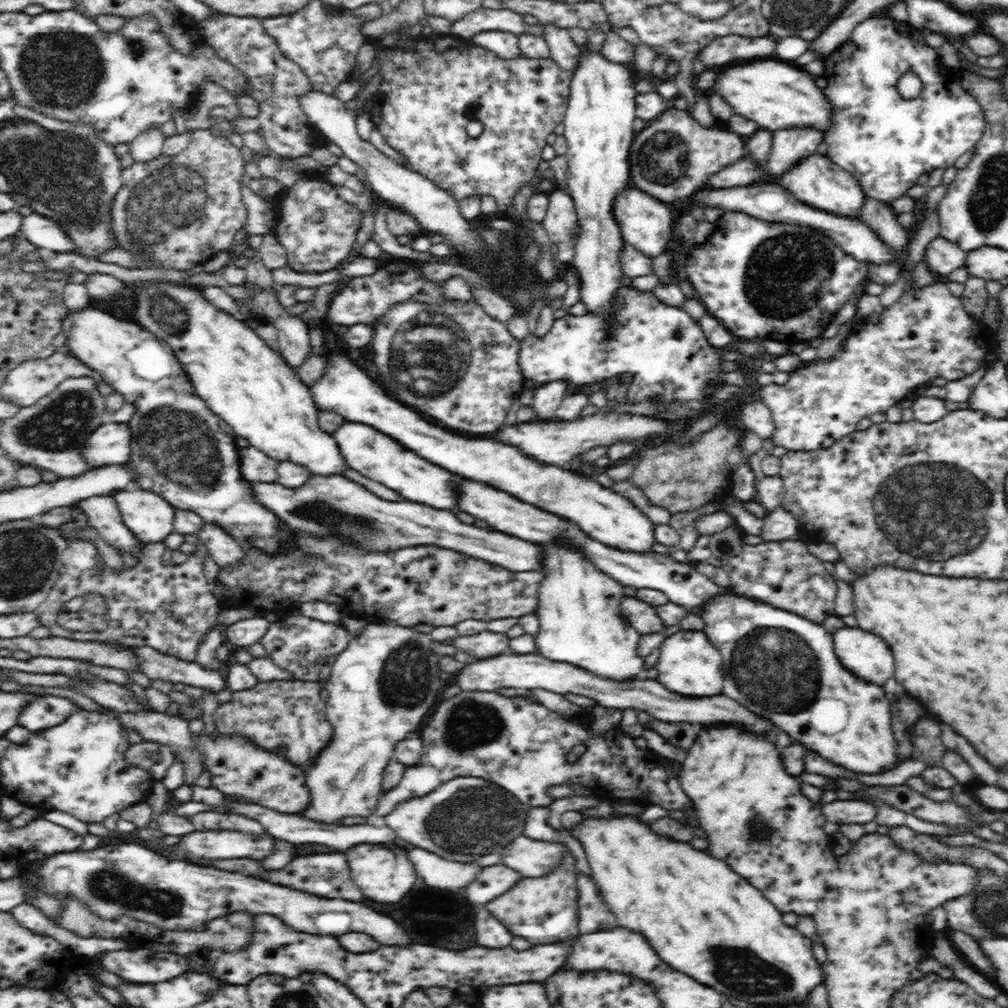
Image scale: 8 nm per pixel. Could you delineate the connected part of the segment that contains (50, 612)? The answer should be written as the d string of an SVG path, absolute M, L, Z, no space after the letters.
M76 539L67 547L64 570L54 586L48 591L42 604L36 607L41 626L50 629L50 637L66 636L70 630L62 628L56 619L62 611L62 604L76 596L96 593L107 603L109 626L104 632L93 632L94 640L106 643L139 644L154 647L183 661L194 662L198 644L204 636L217 628L217 614L223 605L209 589L203 555L194 552L186 564L170 566L164 564L162 556L167 549L164 544L140 544L142 552L138 554L136 568L124 568L112 572L108 566L98 566L98 552L92 541Z

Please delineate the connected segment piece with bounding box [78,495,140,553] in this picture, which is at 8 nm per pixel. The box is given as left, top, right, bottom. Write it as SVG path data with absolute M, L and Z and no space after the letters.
M94 496L80 500L78 510L86 515L88 525L100 533L108 545L126 553L135 551L135 544L140 540L123 525L122 516L112 496Z

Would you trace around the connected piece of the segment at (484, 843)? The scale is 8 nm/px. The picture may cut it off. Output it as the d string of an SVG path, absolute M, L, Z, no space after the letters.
M454 778L422 798L400 802L384 818L398 840L453 861L466 861L510 846L514 838L523 834L529 810L529 805L489 779Z

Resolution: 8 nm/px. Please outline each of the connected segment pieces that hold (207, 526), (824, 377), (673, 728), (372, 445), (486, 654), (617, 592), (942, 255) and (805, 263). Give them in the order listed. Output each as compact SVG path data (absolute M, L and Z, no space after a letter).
M203 522L197 536L219 568L238 564L244 558L244 545L220 524Z
M945 280L932 284L932 286L924 286L924 288L913 288L904 292L902 296L894 303L881 312L881 319L877 323L871 323L870 321L863 319L862 324L855 324L853 330L847 335L846 344L841 345L840 350L834 353L832 358L824 363L812 363L803 364L796 371L789 373L788 381L785 384L778 385L777 383L770 383L769 385L760 388L759 397L760 401L764 401L764 404L768 406L773 416L774 432L773 432L773 444L775 446L784 446L788 451L812 451L812 450L824 450L830 448L830 446L836 444L841 438L848 437L856 431L856 424L870 416L870 414L876 414L876 412L886 412L890 406L898 404L898 402L905 400L908 396L919 386L930 386L930 382L941 376L947 381L958 380L964 378L966 375L972 374L978 368L985 366L986 358L992 360L993 355L993 341L988 334L982 321L972 318L964 307L962 307L962 301L960 297L956 297L951 294L948 286L945 284Z
M638 711L638 721L646 729L652 729L656 734L660 735L666 741L687 750L691 747L691 743L695 741L694 734L698 734L698 726L689 722L664 722L657 719L648 712Z
M346 421L334 432L333 437L338 443L339 453L345 458L348 466L357 470L362 476L381 483L402 498L418 504L426 504L438 510L454 510L458 508L458 476L422 460L412 450L394 440L390 435L376 430L366 423Z
M488 630L478 634L455 637L451 643L458 650L467 652L474 658L485 659L502 653L512 653L506 633L492 633Z
M551 544L547 547L541 570L546 574L541 585L538 608L534 612L539 619L539 630L534 636L537 654L556 662L568 662L604 680L618 681L620 684L647 675L647 671L644 671L644 657L637 651L641 634L629 625L622 614L622 584L596 569L581 553L562 545Z
M944 238L931 240L925 248L925 255L928 268L941 278L966 262L966 252L958 250L958 245L954 246Z
M733 210L724 211L714 226L710 238L701 245L694 245L682 267L686 280L692 284L707 312L740 338L768 338L798 344L820 337L856 286L867 278L866 261L846 254L829 235L815 227L770 222Z

